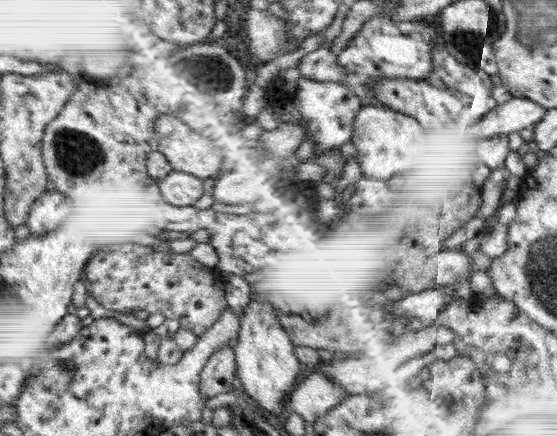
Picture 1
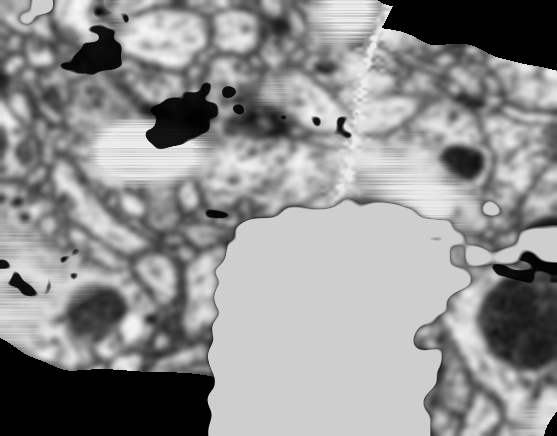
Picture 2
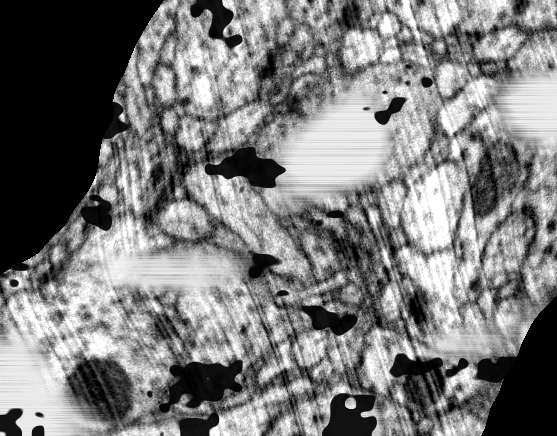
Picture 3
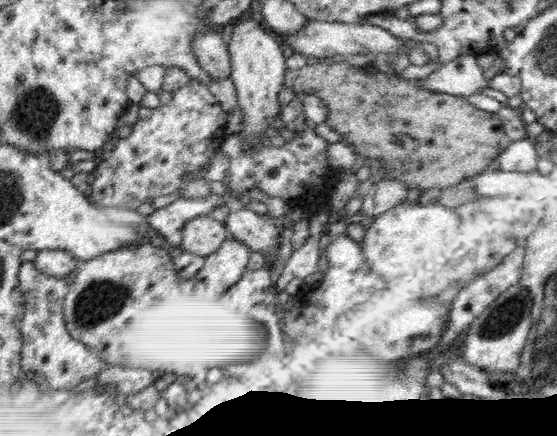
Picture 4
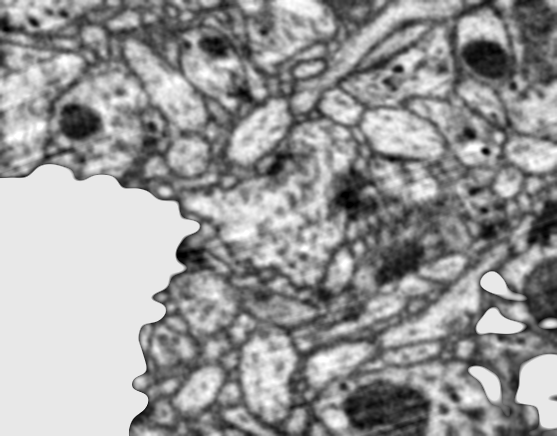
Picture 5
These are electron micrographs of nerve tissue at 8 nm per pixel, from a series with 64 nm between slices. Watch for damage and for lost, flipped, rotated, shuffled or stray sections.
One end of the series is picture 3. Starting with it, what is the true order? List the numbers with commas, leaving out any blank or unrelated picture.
3, 4, 1, 2, 5

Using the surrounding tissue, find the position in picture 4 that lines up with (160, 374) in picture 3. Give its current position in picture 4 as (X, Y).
(86, 140)

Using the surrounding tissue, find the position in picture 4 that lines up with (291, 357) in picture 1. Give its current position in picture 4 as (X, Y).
(278, 57)

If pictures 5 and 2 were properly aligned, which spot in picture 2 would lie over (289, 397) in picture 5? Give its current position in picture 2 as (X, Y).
(177, 316)

